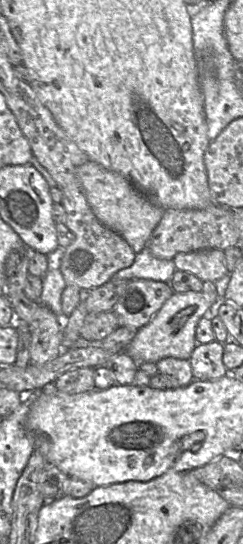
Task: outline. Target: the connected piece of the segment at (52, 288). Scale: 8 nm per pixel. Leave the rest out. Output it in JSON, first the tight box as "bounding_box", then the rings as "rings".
{"bounding_box":[40,246,67,318],"rings":[[[59,246],[47,255],[48,268],[42,278],[43,288],[40,299],[40,304],[48,307],[59,318],[64,318],[61,296],[63,290],[67,287],[60,269],[64,249]]]}

